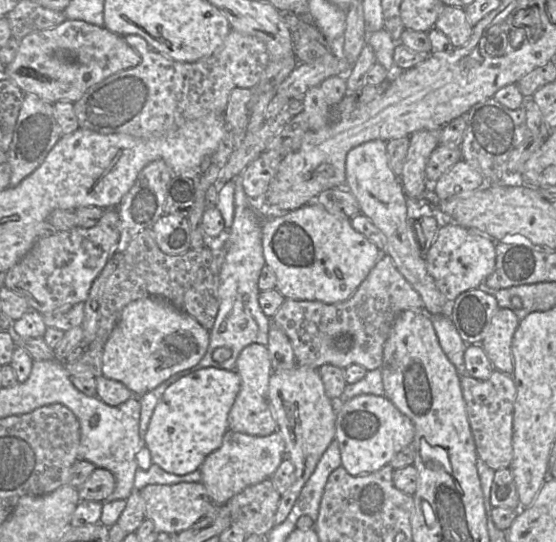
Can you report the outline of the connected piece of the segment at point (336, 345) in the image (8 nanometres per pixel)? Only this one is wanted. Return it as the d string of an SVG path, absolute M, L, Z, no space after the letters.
M382 253L367 277L346 301L327 304L285 299L272 320L290 340L298 365L317 370L324 364L344 370L352 364L361 365L368 371L380 369L383 347L397 316L407 310L426 312L418 292L398 271L392 258Z

